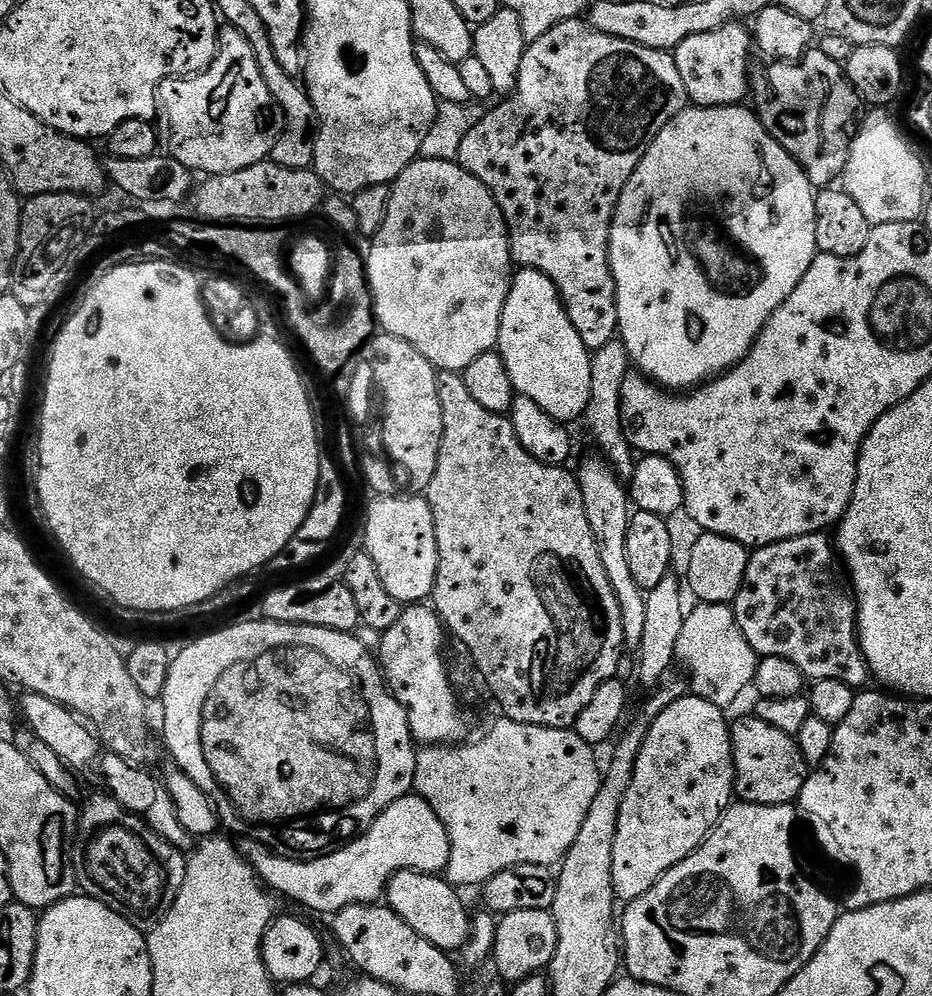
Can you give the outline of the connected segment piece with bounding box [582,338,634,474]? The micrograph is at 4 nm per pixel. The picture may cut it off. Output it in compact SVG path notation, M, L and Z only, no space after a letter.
M620 339L611 340L602 350L592 353L592 365L590 366L590 402L584 412L583 423L588 423L596 444L605 452L607 463L617 473L628 474L634 468L634 450L624 437L620 422L620 403L622 402L622 382L630 374L630 361L626 346Z

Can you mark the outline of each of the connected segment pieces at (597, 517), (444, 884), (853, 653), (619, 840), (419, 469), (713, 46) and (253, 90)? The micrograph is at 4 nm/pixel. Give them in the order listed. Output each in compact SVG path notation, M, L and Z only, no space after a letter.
M588 456L580 464L580 469L575 469L574 475L579 482L579 489L583 494L583 509L586 510L586 520L590 525L591 533L594 536L595 546L598 547L598 558L605 567L606 576L610 579L610 586L613 587L615 597L622 610L622 628L625 647L630 650L639 649L643 637L643 628L646 626L646 604L643 589L637 586L634 574L630 571L630 564L626 559L626 534L629 533L629 522L631 520L632 504L627 487L622 486L618 480L619 475L603 459L595 460Z
M395 872L386 889L386 904L414 934L422 934L426 942L438 946L444 952L456 954L468 943L472 935L472 916L464 900L447 879L426 872Z
M799 536L755 549L749 555L744 586L734 601L736 621L757 657L786 658L809 681L846 682L860 690L870 673L856 633L856 601L845 581L836 577L838 552L826 537Z
M684 694L654 718L618 818L612 859L612 885L617 901L627 902L646 894L671 868L704 843L725 810L732 807L736 767L732 761L730 720L724 716L725 709L714 706L714 702Z
M373 335L371 348L371 359L378 362L376 376L380 376L380 384L384 384L384 396L388 396L388 448L392 448L392 456L396 456L396 460L400 460L400 464L412 472L407 483L416 487L413 489L426 490L438 466L444 429L442 402L438 402L436 385L437 369L426 358L422 358L422 354L418 354L410 342L397 336Z
M740 22L722 26L710 34L694 34L694 38L686 38L686 42L682 42L677 48L674 49L674 55L676 58L676 65L678 66L678 74L682 74L682 82L688 91L689 101L691 101L691 103L697 108L731 108L733 106L739 105L741 101L743 101L740 99L742 99L743 96L748 92L748 51L753 51L753 48L753 37L750 35L749 29Z
M231 26L225 27L218 36L216 56L203 72L160 83L158 136L163 151L205 177L263 164L271 157L277 137L272 132L272 104L274 108L273 94L258 70L250 42Z

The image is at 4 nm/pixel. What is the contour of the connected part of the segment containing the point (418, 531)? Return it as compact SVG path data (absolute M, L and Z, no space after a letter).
M412 495L416 496L380 496L370 501L368 517L364 520L363 551L374 558L374 566L378 566L378 578L382 578L382 586L386 586L390 598L402 606L416 606L427 601L438 574L438 538L434 534L434 514L423 495Z

